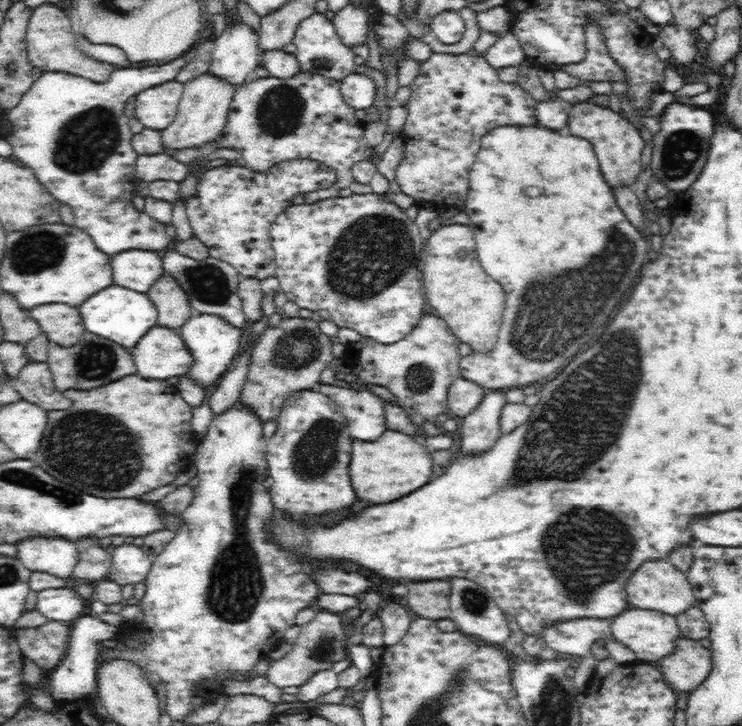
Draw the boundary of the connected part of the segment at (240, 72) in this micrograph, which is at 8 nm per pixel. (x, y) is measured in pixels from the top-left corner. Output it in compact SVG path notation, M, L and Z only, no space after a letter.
M243 21L227 24L222 36L214 39L208 72L217 80L238 88L254 77L253 70L260 66L259 36Z

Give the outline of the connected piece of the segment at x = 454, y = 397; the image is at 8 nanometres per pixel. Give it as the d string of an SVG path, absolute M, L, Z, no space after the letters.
M456 378L447 394L448 413L459 419L470 414L484 398L487 390L465 378Z

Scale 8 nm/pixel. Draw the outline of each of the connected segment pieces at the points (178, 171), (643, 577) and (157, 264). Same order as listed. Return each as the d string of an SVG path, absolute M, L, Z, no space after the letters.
M167 154L139 155L135 169L138 180L146 182L162 179L180 182L189 173L188 165Z
M668 559L648 560L640 565L630 576L626 586L627 601L631 608L657 611L672 616L686 612L695 606L694 591L687 575L674 566Z
M127 250L111 255L112 284L146 293L164 274L162 253L149 250Z

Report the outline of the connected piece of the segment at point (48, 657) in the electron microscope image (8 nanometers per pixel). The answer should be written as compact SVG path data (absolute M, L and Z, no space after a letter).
M49 620L42 626L18 628L14 632L23 656L28 656L40 668L54 669L66 654L71 627Z

